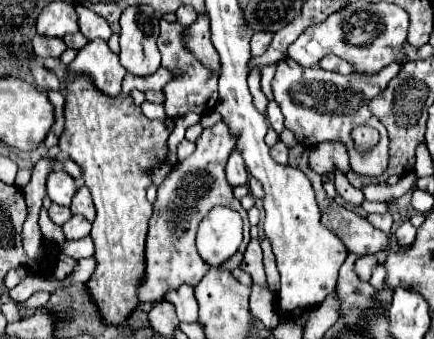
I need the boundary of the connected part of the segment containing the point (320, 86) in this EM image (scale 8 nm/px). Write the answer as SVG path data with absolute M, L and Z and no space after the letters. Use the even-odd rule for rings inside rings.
M285 58L283 62L277 64L277 72L273 78L273 92L275 92L275 102L281 106L281 112L285 116L285 128L289 128L295 134L295 140L305 146L317 146L323 142L343 142L349 158L351 158L351 170L359 176L381 176L389 164L389 138L383 126L379 126L377 118L369 110L369 102L377 98L391 82L401 72L399 64L389 64L381 74L377 76L365 76L365 74L337 74L337 72L327 72L321 70L319 66L305 68L297 64L293 58ZM359 124L367 124L379 130L379 146L373 148L369 154L359 154L353 146L351 140L351 130Z

